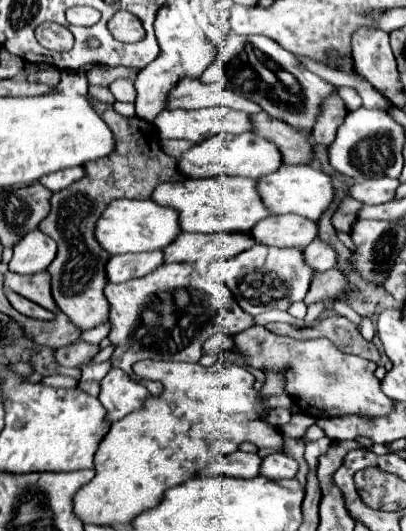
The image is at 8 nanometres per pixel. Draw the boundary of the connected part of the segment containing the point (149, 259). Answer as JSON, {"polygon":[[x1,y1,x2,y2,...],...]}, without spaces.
{"polygon":[[162,251,120,253,108,259,106,279,108,283,126,283,136,277,144,277,162,265]]}

